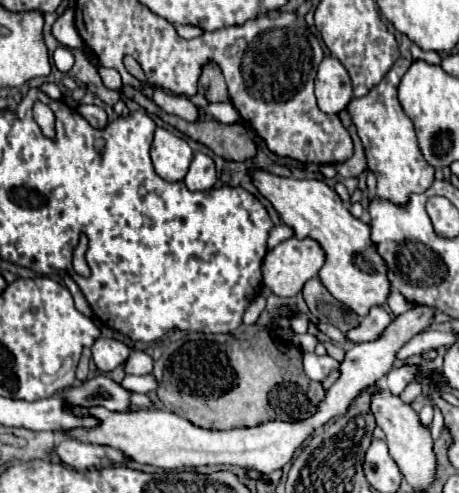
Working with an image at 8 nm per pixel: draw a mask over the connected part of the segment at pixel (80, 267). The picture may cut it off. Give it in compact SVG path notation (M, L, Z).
M85 234L80 236L80 244L74 250L74 271L82 276L88 277L91 274L86 262L85 254L88 248L88 238Z

